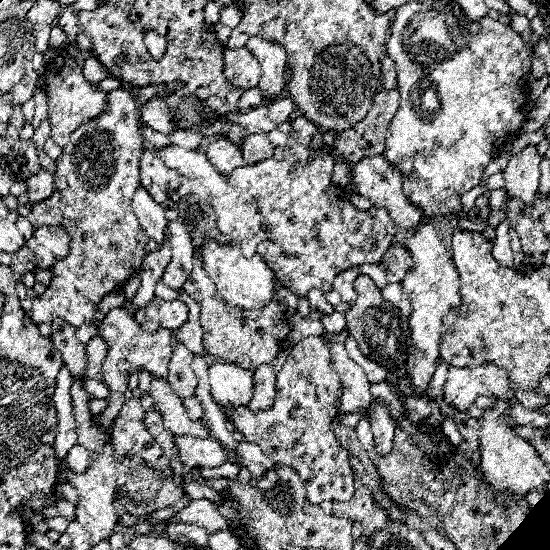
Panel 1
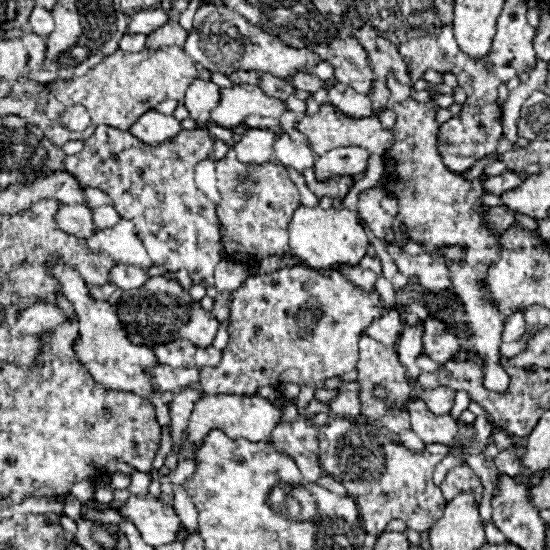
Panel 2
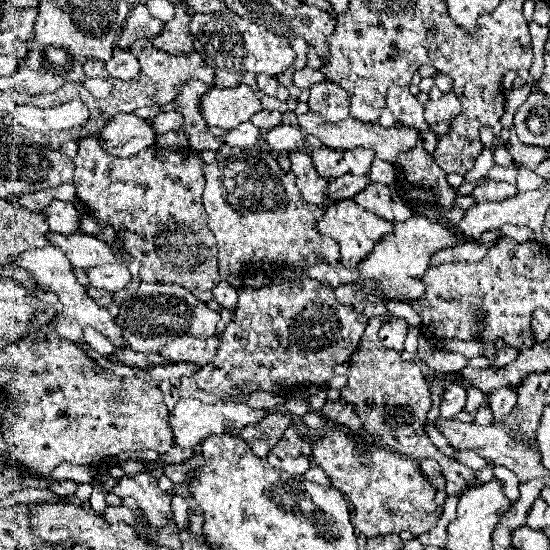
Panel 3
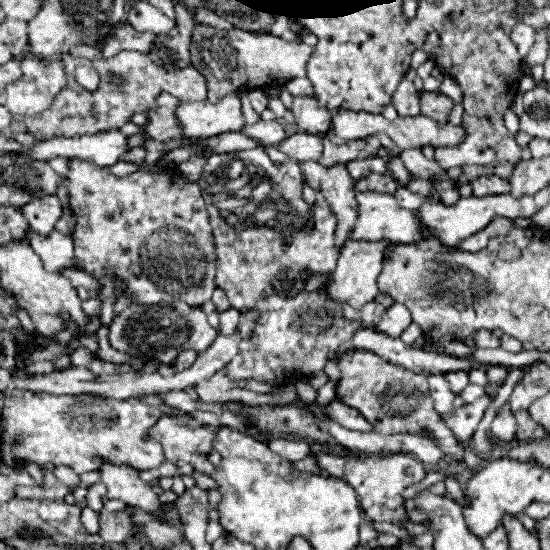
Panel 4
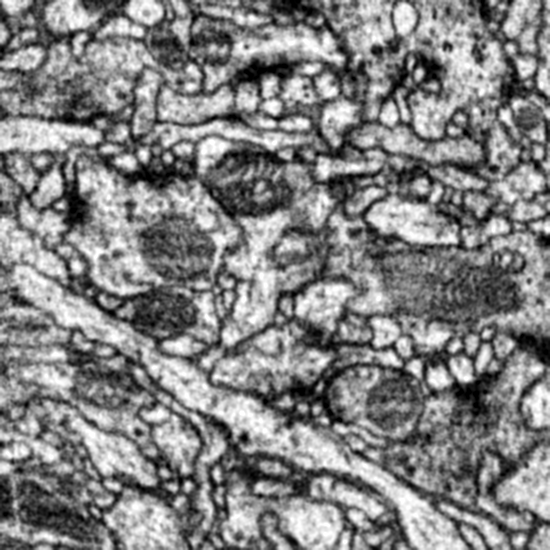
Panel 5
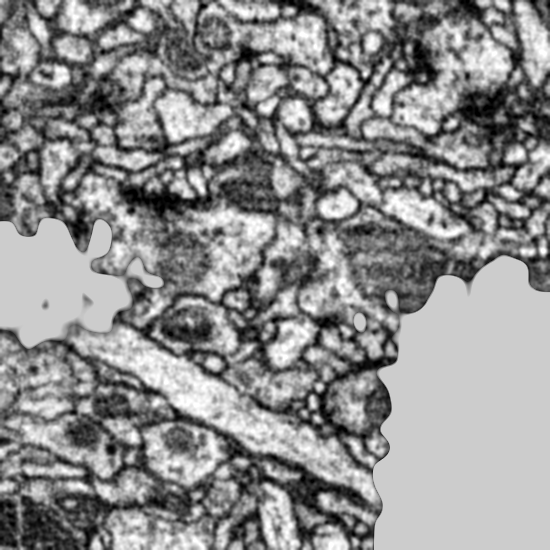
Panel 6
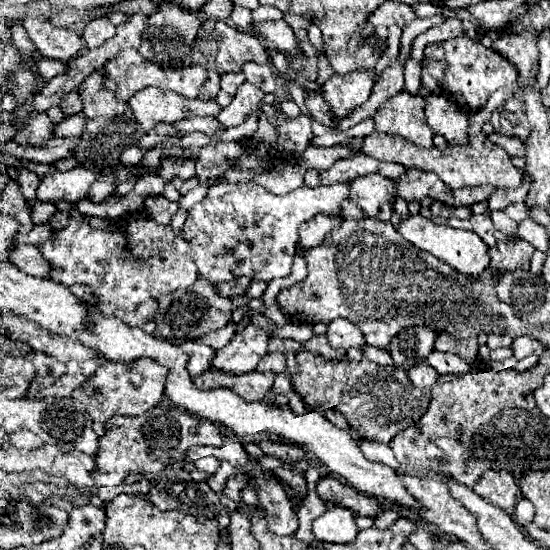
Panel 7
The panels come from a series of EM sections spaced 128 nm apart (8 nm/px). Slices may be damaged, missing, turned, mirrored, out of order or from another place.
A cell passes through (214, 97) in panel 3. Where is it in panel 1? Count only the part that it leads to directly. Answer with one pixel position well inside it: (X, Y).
(175, 418)

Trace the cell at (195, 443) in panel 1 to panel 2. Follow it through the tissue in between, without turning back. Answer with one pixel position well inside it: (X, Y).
(201, 96)

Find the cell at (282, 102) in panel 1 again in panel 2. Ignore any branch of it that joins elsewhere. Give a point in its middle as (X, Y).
(410, 440)

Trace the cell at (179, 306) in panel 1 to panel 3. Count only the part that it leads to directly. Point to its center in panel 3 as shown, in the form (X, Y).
(330, 164)

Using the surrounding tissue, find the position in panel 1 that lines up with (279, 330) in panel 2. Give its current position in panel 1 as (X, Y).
(305, 228)

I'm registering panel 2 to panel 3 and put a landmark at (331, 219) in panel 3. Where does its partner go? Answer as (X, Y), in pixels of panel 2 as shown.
(323, 215)

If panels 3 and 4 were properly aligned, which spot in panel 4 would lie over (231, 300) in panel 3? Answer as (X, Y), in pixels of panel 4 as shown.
(226, 311)

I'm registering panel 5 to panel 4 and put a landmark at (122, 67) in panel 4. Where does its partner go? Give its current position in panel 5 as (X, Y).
(125, 58)

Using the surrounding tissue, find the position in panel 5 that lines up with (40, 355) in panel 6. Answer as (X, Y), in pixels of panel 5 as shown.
(28, 333)

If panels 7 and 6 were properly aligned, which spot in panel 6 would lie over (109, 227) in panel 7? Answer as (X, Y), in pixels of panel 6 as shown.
(126, 235)

